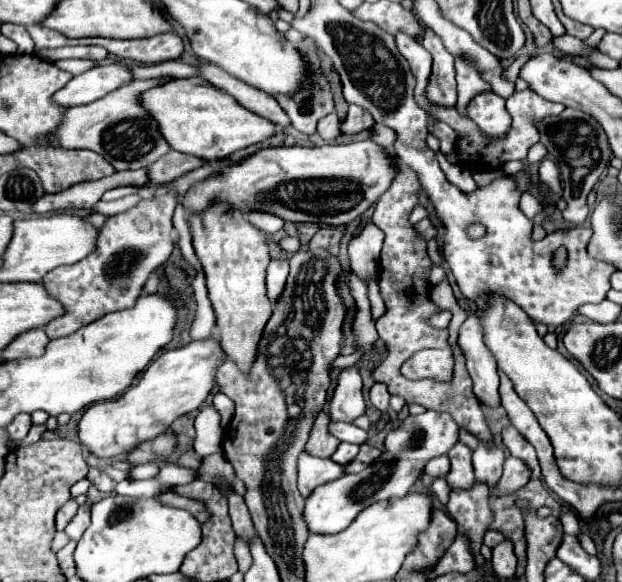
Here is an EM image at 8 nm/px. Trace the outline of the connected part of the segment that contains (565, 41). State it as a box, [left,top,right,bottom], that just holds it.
[554,35,592,55]

